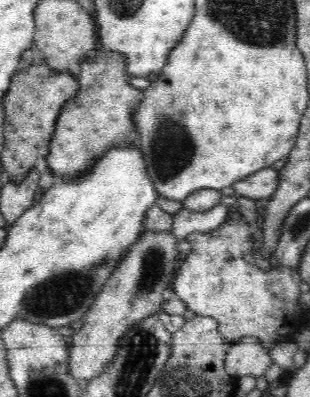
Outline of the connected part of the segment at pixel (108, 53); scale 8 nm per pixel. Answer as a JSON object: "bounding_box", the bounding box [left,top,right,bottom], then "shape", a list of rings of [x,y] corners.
{"bounding_box":[44,48,144,179],"shape":[[[108,48],[96,49],[84,63],[81,63],[78,77],[80,92],[74,98],[74,102],[63,106],[56,120],[55,131],[49,144],[49,153],[44,158],[56,179],[76,178],[76,176],[86,174],[96,159],[99,159],[108,149],[120,145],[138,145],[141,136],[132,120],[132,114],[136,112],[144,94],[142,90],[128,83],[128,78],[130,74],[126,71],[124,55]]]}

